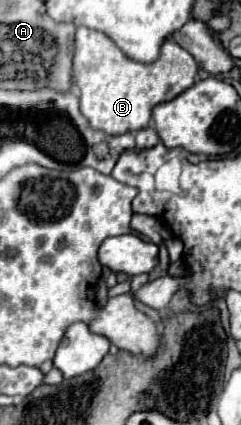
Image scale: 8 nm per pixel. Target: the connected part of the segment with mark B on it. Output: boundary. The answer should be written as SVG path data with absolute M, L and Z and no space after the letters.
M79 27L75 33L73 77L81 91L81 113L87 117L93 129L101 129L109 135L147 127L151 121L151 109L157 103L171 101L191 87L195 83L195 75L195 57L169 39L161 45L157 61L139 63L125 57L105 33L87 27Z

